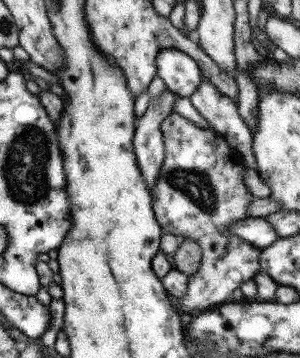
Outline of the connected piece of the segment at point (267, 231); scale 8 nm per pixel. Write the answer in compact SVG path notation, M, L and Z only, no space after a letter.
M247 217L230 226L230 231L260 249L271 246L280 239L276 226L267 217Z

